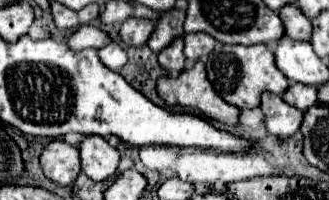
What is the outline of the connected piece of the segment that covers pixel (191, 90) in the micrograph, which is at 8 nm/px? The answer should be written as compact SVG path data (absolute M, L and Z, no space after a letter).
M198 61L192 69L182 71L178 79L162 77L158 81L158 95L170 107L184 107L188 111L192 109L212 121L238 125L240 109L228 105L218 93L214 93L202 61Z

